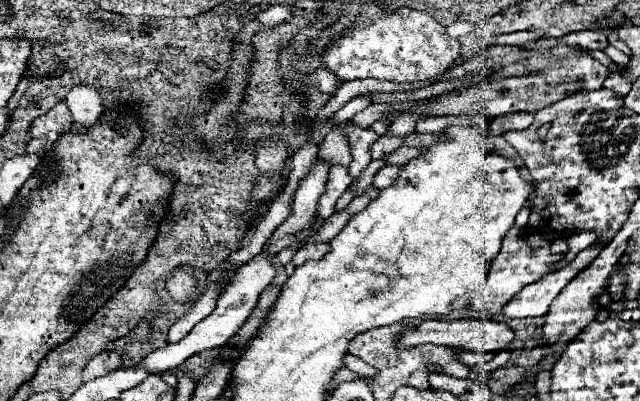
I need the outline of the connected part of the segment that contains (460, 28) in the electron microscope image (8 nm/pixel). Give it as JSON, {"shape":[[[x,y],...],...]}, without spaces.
{"shape":[[[457,19],[457,21],[453,21],[453,23],[443,26],[446,28],[449,35],[459,40],[459,37],[465,37],[465,35],[469,35],[469,32],[473,31],[473,27],[477,26],[477,23],[473,23],[473,21],[467,21],[467,19]]]}

